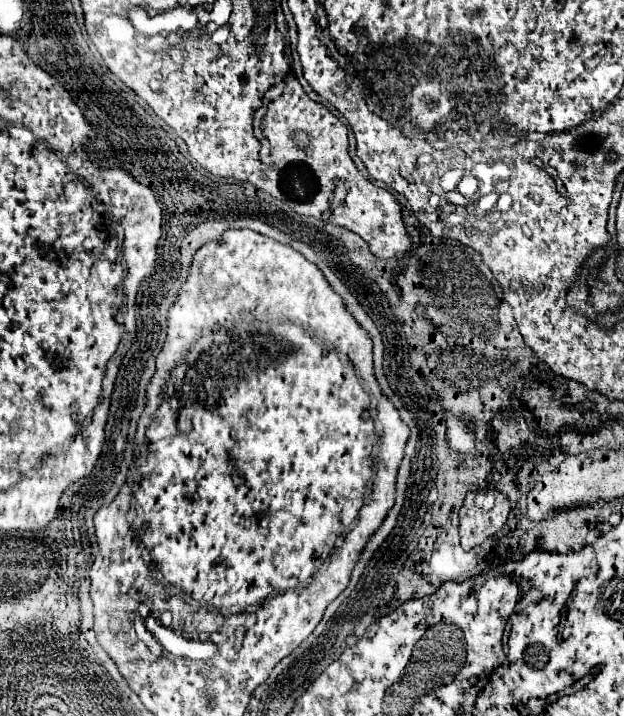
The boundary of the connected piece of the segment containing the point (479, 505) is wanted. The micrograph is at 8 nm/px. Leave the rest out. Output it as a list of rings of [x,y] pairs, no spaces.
[[[496,490],[470,492],[460,508],[460,540],[464,550],[496,536],[510,512],[508,496]]]

